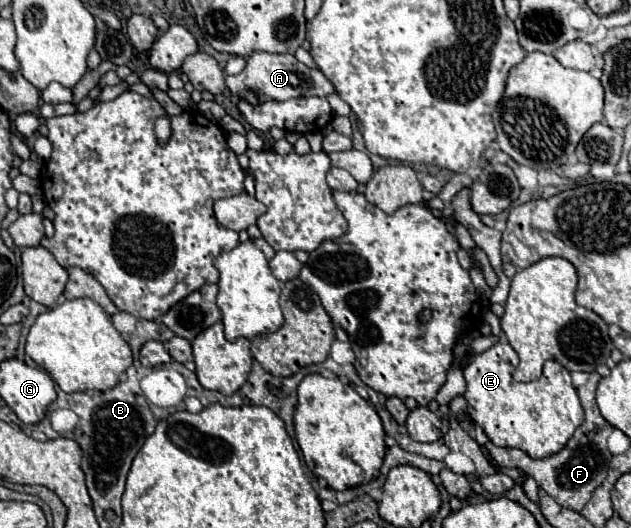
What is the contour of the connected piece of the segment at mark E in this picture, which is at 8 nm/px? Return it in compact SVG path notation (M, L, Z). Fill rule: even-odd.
M496 342L486 352L470 358L464 368L464 398L468 400L468 414L478 426L482 426L492 444L518 448L530 458L552 456L566 446L584 420L576 388L572 386L566 368L554 360L544 364L544 372L538 380L526 384L512 378L516 364L518 358L508 342Z

